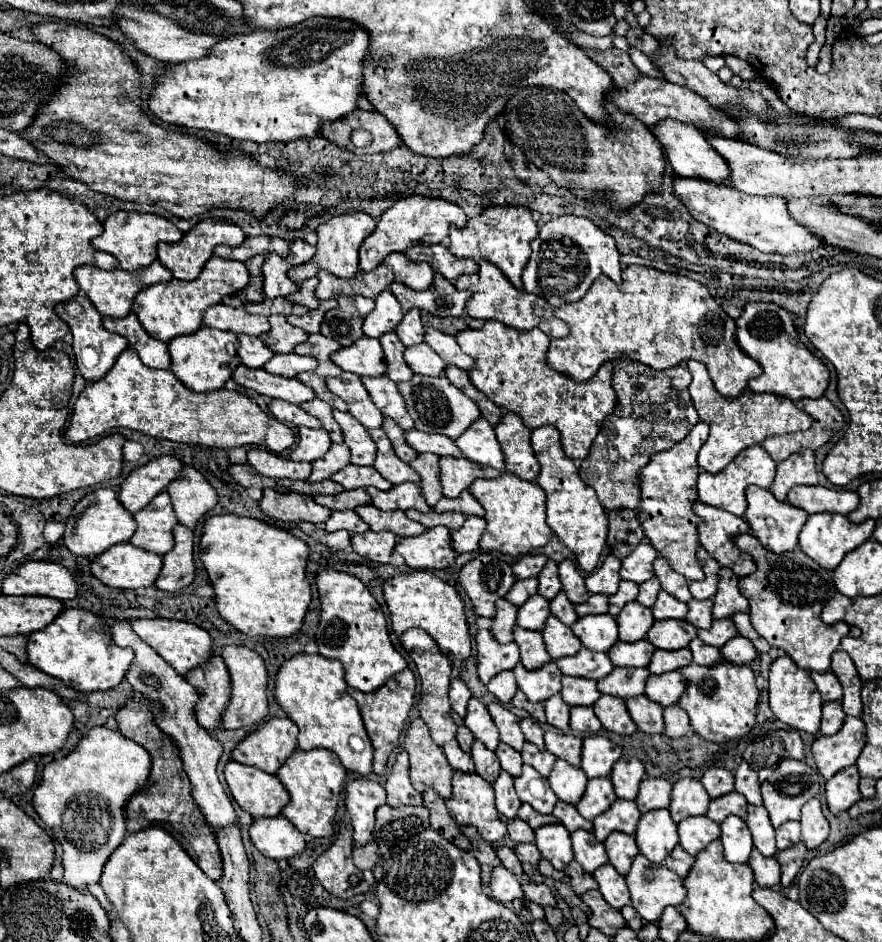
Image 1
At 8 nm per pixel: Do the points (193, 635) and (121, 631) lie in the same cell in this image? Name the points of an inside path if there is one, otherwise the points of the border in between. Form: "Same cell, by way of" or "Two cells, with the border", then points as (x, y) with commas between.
Two cells, with the border (130, 621), (134, 632), (144, 642), (147, 642), (154, 648), (168, 664), (171, 664), (178, 674), (185, 676)

